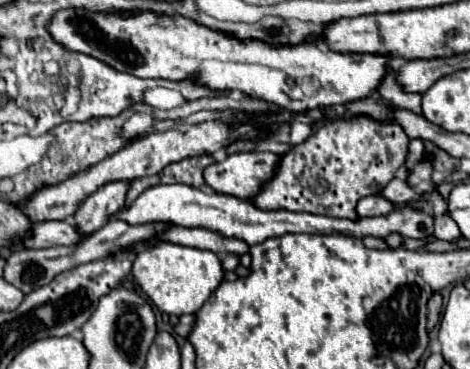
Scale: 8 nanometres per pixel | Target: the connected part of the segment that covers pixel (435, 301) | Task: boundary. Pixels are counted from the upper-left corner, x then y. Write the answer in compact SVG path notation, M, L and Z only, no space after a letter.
M436 291L436 293L428 299L428 331L438 323L440 309L442 309L442 293Z

